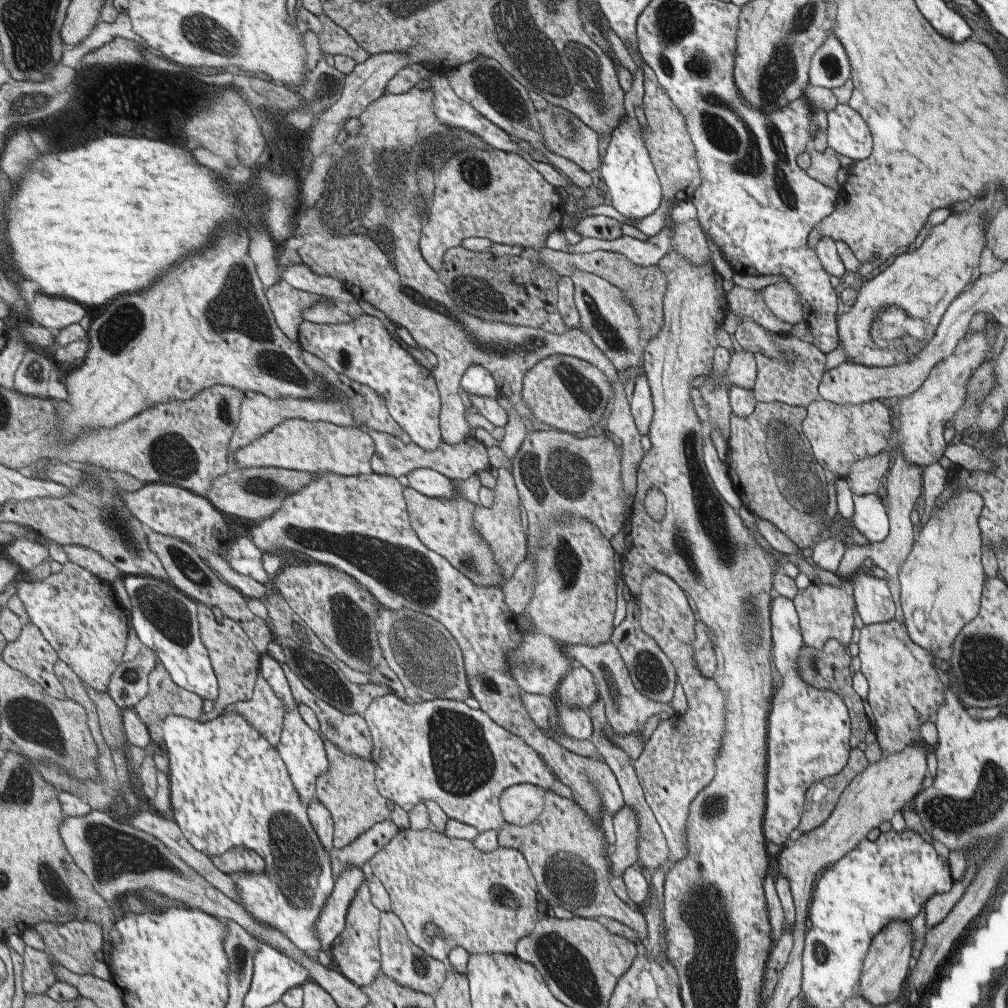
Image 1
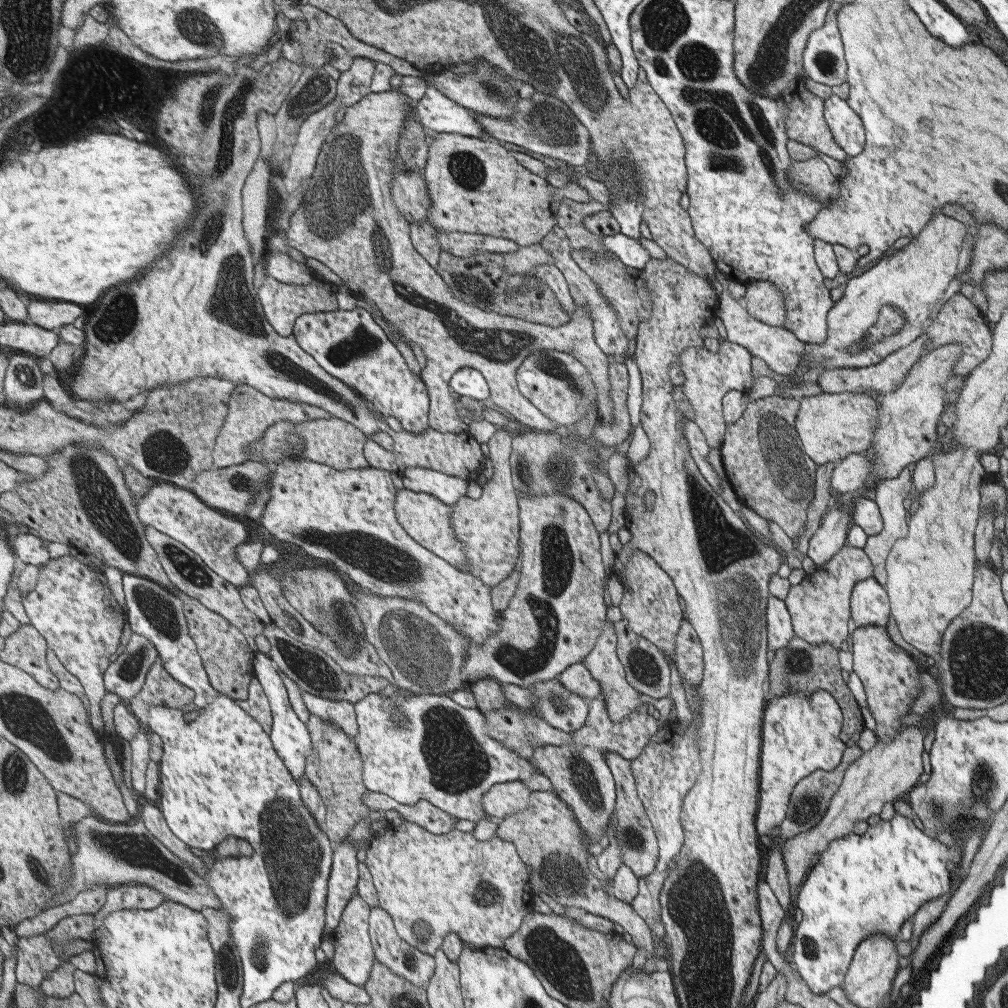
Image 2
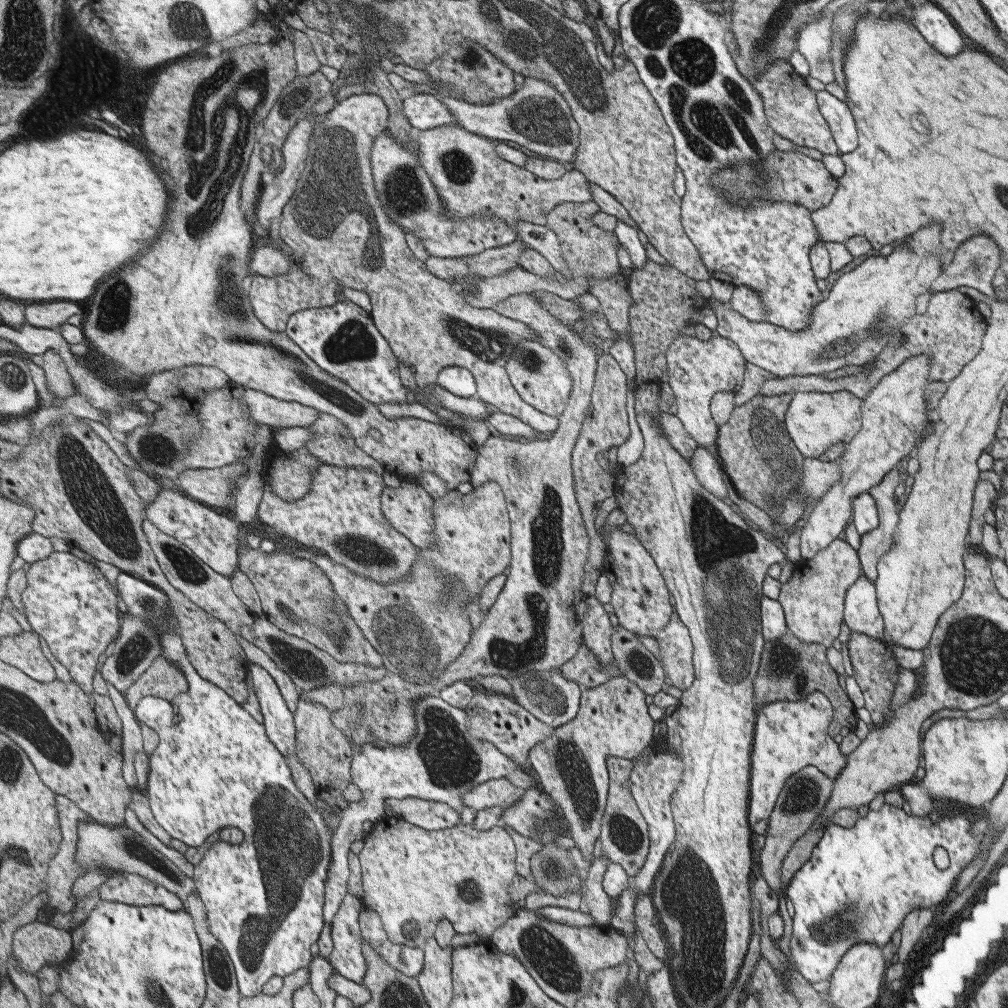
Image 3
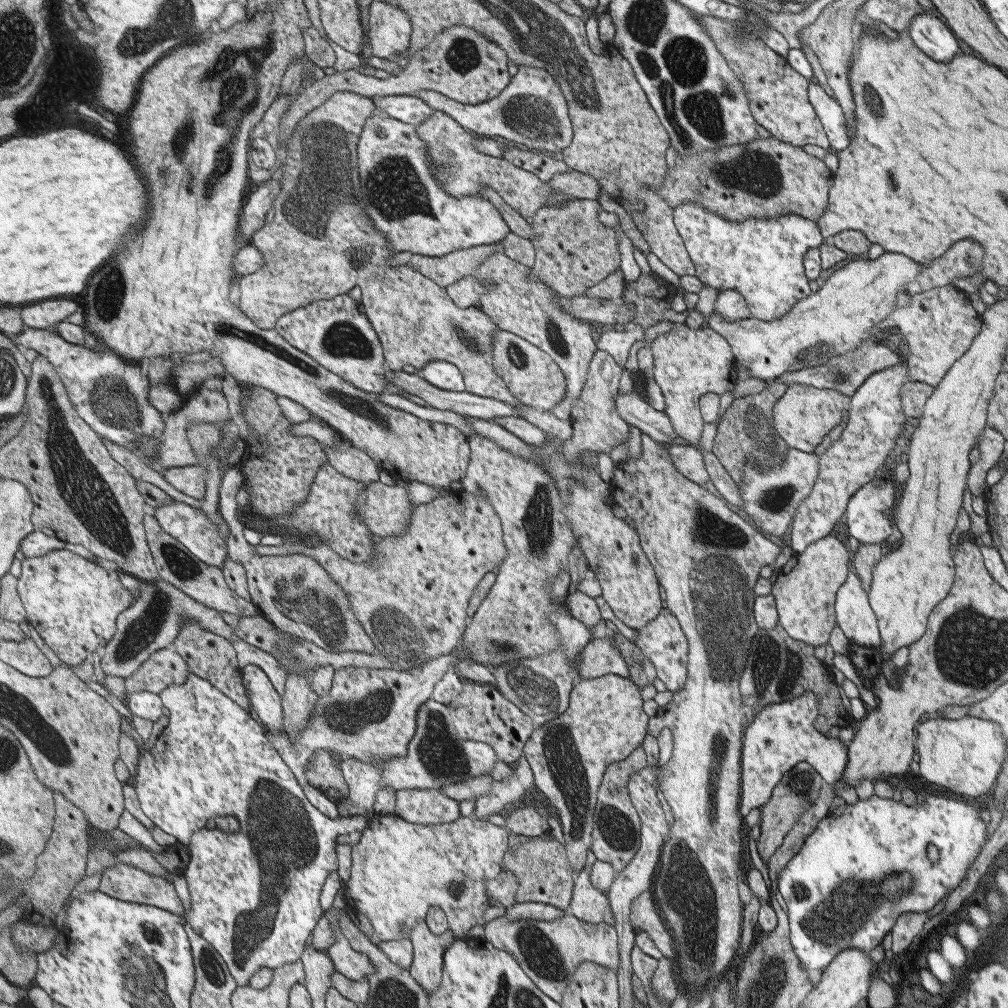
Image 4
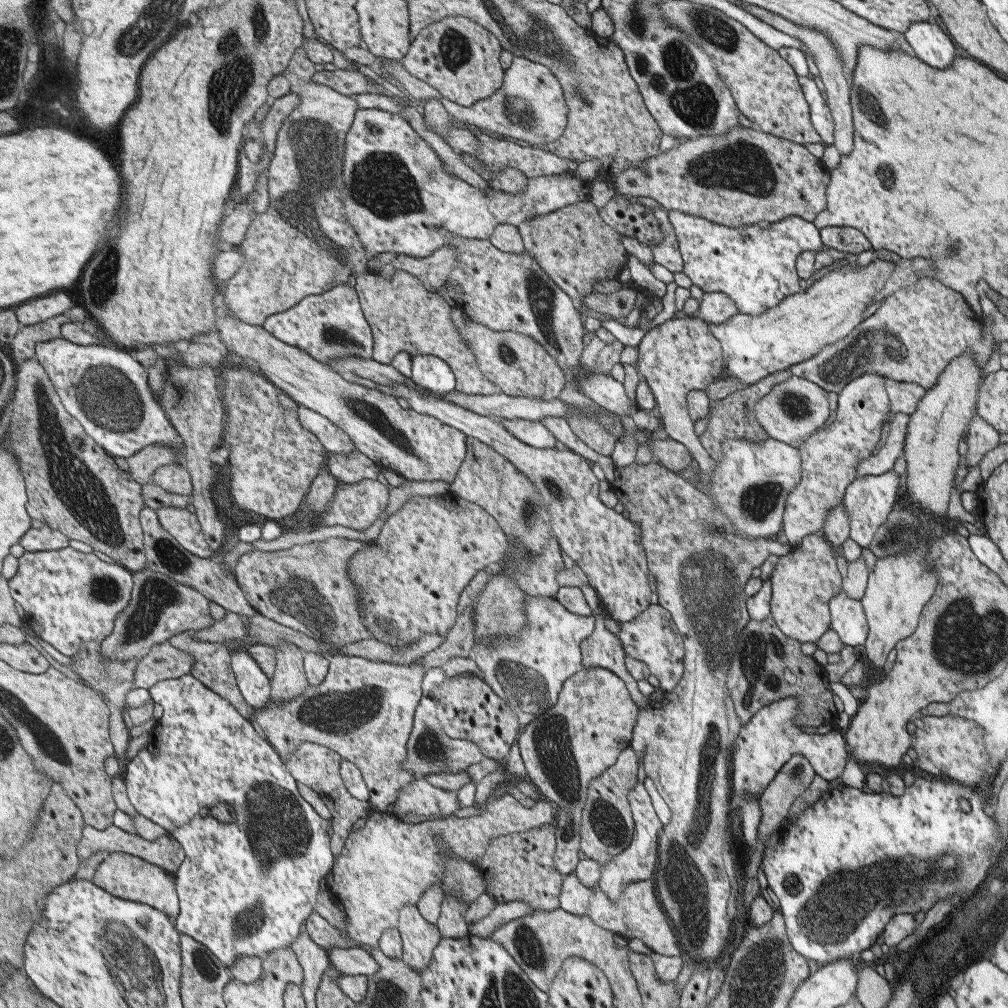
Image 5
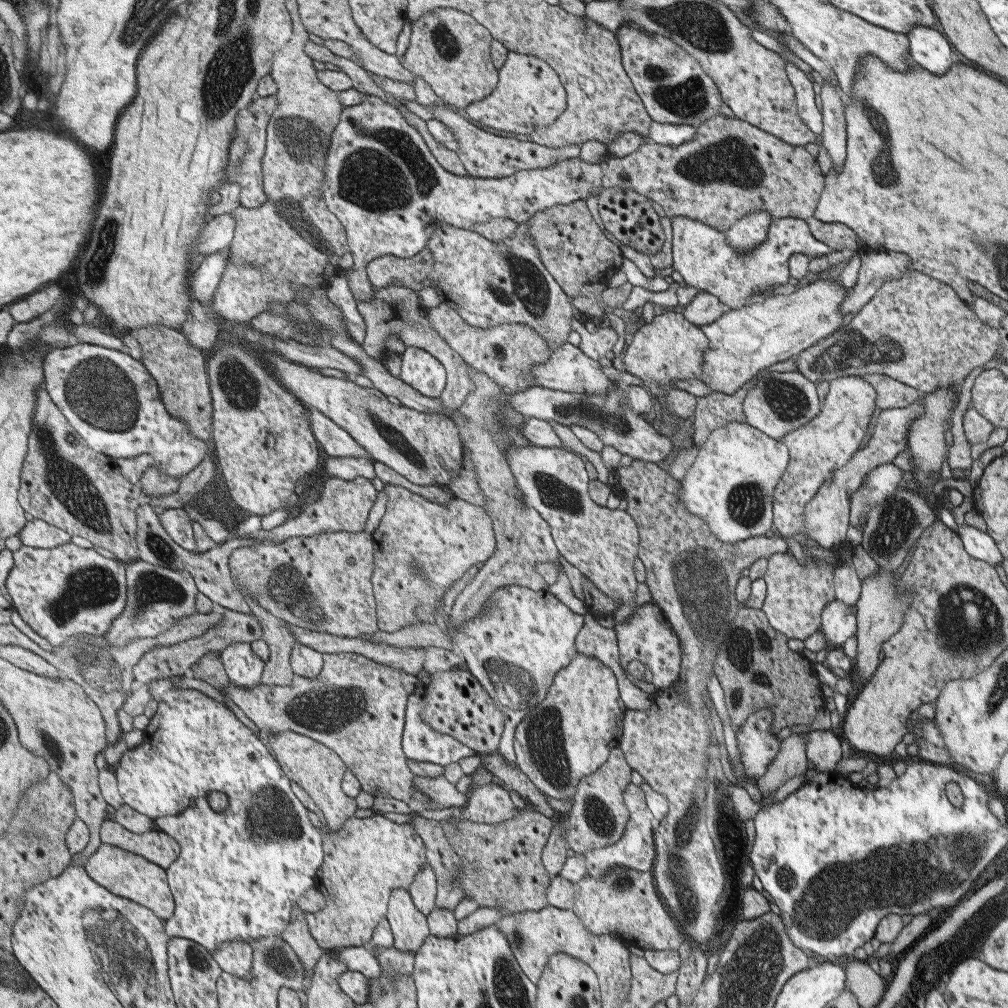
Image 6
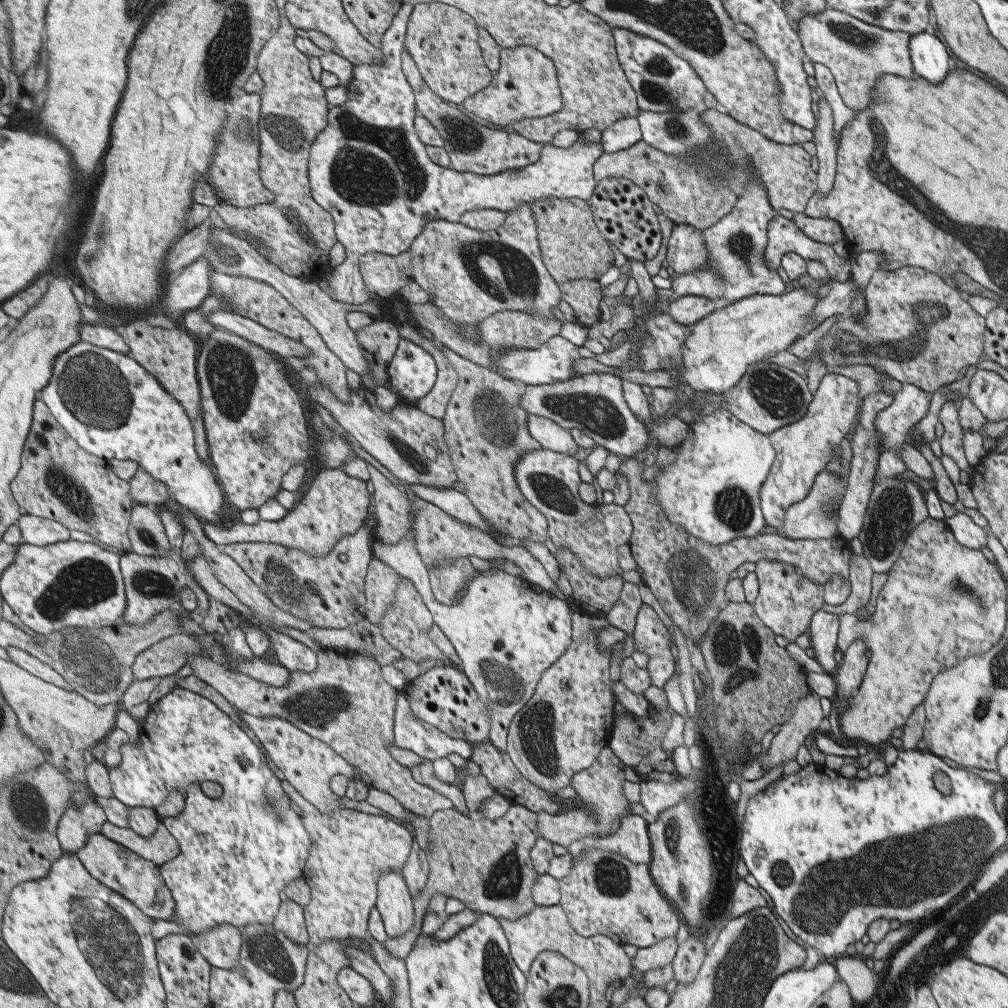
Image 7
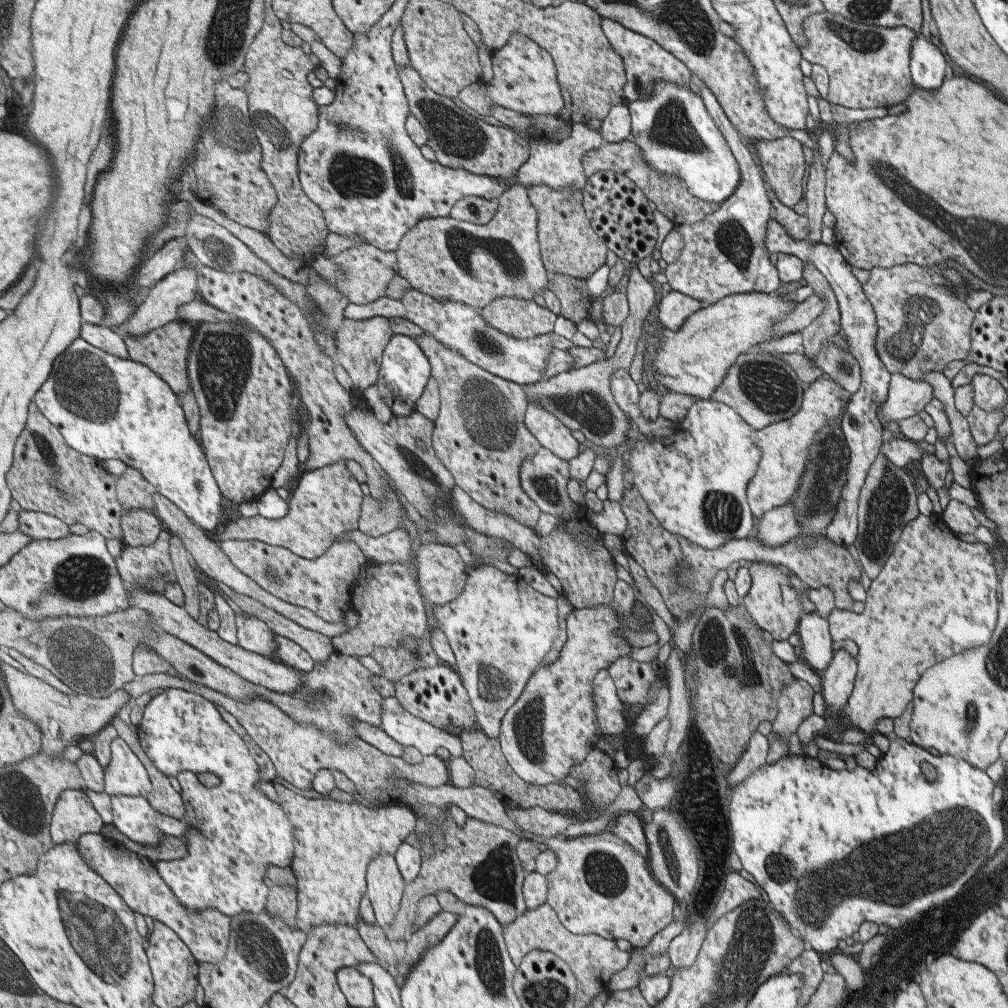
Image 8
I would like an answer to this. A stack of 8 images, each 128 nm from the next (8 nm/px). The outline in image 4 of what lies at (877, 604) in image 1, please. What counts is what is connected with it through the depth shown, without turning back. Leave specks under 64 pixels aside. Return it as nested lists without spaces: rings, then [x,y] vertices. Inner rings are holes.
[[[849,566],[847,579],[835,591],[835,616],[838,626],[849,644],[877,647],[880,644],[877,620],[869,602],[867,592],[861,590],[861,582],[853,566]]]

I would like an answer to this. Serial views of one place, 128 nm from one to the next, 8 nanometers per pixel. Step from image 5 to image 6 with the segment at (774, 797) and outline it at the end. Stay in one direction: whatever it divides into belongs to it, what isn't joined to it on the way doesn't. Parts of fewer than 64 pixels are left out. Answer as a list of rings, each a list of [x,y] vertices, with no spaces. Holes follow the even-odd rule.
[[[791,733],[782,740],[782,748],[778,758],[768,766],[766,774],[755,780],[760,791],[760,798],[775,791],[779,785],[795,775],[803,775],[807,771],[807,760],[804,751],[805,733]]]

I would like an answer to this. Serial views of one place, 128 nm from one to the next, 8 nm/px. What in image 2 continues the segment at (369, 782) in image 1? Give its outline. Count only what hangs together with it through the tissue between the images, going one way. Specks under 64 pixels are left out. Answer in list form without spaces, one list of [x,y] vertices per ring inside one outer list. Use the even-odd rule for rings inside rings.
[[[312,714],[306,723],[313,740],[313,753],[307,759],[305,778],[317,787],[327,808],[324,832],[328,834],[334,845],[339,844],[347,835],[351,835],[355,823],[366,818],[372,811],[361,802],[363,792],[369,791],[361,780],[360,771],[363,762],[357,752],[355,739],[347,735],[337,723],[325,721],[315,714]]]

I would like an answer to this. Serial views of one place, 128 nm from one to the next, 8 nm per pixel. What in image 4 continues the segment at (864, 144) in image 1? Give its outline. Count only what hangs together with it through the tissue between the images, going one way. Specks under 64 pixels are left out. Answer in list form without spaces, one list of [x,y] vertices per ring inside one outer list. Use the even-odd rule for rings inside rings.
[[[808,82],[808,91],[810,104],[822,122],[830,149],[833,148],[837,152],[846,151],[850,144],[850,137],[847,136],[846,114],[843,113],[838,101],[818,84]]]

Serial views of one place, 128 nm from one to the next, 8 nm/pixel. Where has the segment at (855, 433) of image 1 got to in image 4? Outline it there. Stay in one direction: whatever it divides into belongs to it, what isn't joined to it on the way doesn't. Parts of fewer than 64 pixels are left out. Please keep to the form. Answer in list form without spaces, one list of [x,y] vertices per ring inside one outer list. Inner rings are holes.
[[[803,384],[786,385],[786,394],[775,401],[774,424],[785,447],[813,453],[815,444],[819,444],[821,438],[841,420],[841,414],[847,408],[851,408],[851,398],[843,393]]]

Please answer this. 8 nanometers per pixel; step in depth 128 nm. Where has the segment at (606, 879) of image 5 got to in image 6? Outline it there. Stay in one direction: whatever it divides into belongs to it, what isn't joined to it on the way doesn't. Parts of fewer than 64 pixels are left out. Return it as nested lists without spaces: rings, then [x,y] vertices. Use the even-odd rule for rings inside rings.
[[[628,783],[625,791],[622,792],[622,798],[624,805],[627,807],[629,819],[625,823],[621,838],[609,846],[605,845],[605,847],[599,849],[587,850],[581,854],[583,862],[585,862],[585,872],[595,879],[603,879],[603,875],[609,871],[609,867],[615,865],[638,871],[649,871],[652,868],[655,858],[653,829],[657,822],[646,806],[645,796],[640,786]]]

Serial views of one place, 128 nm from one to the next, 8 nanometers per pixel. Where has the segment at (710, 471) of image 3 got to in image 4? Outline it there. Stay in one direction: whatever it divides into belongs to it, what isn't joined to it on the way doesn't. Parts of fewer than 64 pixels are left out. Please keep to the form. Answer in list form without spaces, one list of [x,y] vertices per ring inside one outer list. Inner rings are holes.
[[[670,445],[667,452],[670,453],[671,461],[684,477],[688,477],[697,485],[709,480],[703,466],[703,456],[699,450],[691,445]]]

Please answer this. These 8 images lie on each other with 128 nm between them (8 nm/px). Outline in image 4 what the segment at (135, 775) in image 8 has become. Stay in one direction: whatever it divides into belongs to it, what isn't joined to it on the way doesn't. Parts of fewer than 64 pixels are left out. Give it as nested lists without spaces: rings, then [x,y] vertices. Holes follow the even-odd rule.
[[[191,673],[185,683],[171,685],[159,695],[163,704],[169,710],[170,722],[157,737],[155,746],[141,754],[138,772],[134,778],[134,787],[139,794],[141,808],[156,826],[171,833],[171,836],[178,838],[179,842],[190,847],[191,860],[187,868],[181,873],[187,879],[189,890],[191,890],[191,909],[184,914],[186,924],[191,924],[195,928],[195,932],[199,932],[205,940],[209,940],[217,948],[217,952],[225,958],[226,964],[239,986],[249,986],[250,980],[257,976],[262,968],[275,970],[282,968],[285,964],[295,964],[302,960],[303,951],[306,950],[306,944],[309,942],[309,936],[314,936],[314,932],[325,914],[322,907],[322,892],[326,880],[334,871],[338,870],[338,843],[349,832],[355,830],[363,832],[363,829],[367,827],[368,818],[363,817],[363,815],[355,815],[353,817],[338,816],[336,819],[331,819],[325,816],[323,812],[319,812],[303,794],[300,782],[290,766],[283,760],[282,754],[270,741],[265,726],[259,722],[252,712],[247,712],[241,704],[237,704],[222,689],[211,684],[211,681],[206,678]],[[227,815],[237,817],[242,830],[236,833],[228,833],[217,826],[213,829],[205,828],[209,818],[216,820],[219,816]]]

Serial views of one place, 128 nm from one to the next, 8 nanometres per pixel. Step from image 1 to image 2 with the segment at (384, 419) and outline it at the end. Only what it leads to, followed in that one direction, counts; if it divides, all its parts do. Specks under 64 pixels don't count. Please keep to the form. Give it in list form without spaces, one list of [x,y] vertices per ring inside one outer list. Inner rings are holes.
[[[246,384],[236,385],[235,392],[231,395],[229,408],[230,414],[227,415],[227,422],[223,425],[223,430],[218,431],[219,438],[217,445],[215,445],[214,468],[217,469],[227,468],[245,460],[242,451],[253,444],[253,442],[257,442],[270,426],[277,424],[281,420],[299,424],[311,420],[328,419],[334,416],[331,412],[327,412],[327,410],[319,406],[291,402],[287,399],[271,398],[255,387]]]

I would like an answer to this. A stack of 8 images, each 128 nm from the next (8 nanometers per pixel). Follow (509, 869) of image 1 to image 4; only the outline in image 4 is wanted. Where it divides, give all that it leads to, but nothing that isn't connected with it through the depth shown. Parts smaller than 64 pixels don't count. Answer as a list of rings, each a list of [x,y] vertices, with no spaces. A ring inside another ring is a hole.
[[[517,802],[511,807],[507,807],[507,815],[501,813],[504,818],[504,826],[496,826],[495,824],[484,820],[477,819],[471,816],[463,817],[459,816],[454,821],[450,823],[441,824],[413,824],[410,821],[405,822],[402,817],[398,817],[395,814],[373,814],[367,820],[367,827],[363,829],[361,836],[359,836],[359,841],[352,846],[353,848],[353,867],[351,867],[351,877],[344,881],[344,892],[348,901],[348,906],[350,907],[353,914],[360,914],[365,916],[367,920],[370,921],[371,928],[375,931],[369,935],[367,938],[369,941],[373,942],[376,946],[378,942],[381,941],[397,941],[401,938],[407,938],[411,934],[411,927],[415,927],[419,920],[425,920],[425,913],[429,905],[435,905],[439,907],[444,912],[447,929],[453,932],[455,936],[460,939],[464,938],[464,935],[473,927],[477,925],[485,926],[485,920],[483,919],[483,912],[489,906],[490,896],[486,895],[486,882],[489,878],[496,878],[497,874],[503,870],[504,866],[504,855],[507,854],[509,847],[507,846],[507,840],[509,840],[510,834],[521,834],[521,836],[529,837],[539,837],[547,835],[547,818],[545,816],[540,816],[532,805],[529,803]]]

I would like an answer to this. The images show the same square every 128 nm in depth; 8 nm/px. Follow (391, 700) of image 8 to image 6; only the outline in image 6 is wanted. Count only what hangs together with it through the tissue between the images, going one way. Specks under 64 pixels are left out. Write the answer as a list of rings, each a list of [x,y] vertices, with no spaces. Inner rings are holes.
[[[417,692],[411,693],[411,712],[407,712],[407,740],[402,750],[407,752],[406,760],[428,762],[444,768],[446,764],[457,763],[459,758],[473,756],[474,750],[467,748],[455,738],[433,730],[423,717],[423,704]]]

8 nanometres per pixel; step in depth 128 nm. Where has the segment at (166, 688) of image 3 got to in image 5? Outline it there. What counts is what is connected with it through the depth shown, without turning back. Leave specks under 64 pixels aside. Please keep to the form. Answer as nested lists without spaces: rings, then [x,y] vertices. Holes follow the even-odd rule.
[[[165,643],[153,645],[149,654],[137,662],[134,687],[151,690],[151,687],[165,679],[189,675],[195,663],[191,653]]]

